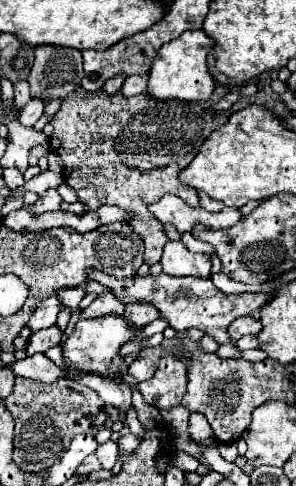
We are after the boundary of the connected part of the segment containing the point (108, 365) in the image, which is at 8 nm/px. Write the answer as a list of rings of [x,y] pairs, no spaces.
[[[98,317],[98,319],[80,319],[74,325],[72,335],[60,345],[62,347],[62,357],[66,367],[84,367],[86,373],[96,373],[96,375],[112,375],[116,377],[122,369],[122,359],[116,355],[118,347],[126,343],[130,337],[134,337],[138,329],[130,329],[130,325],[122,317]]]

